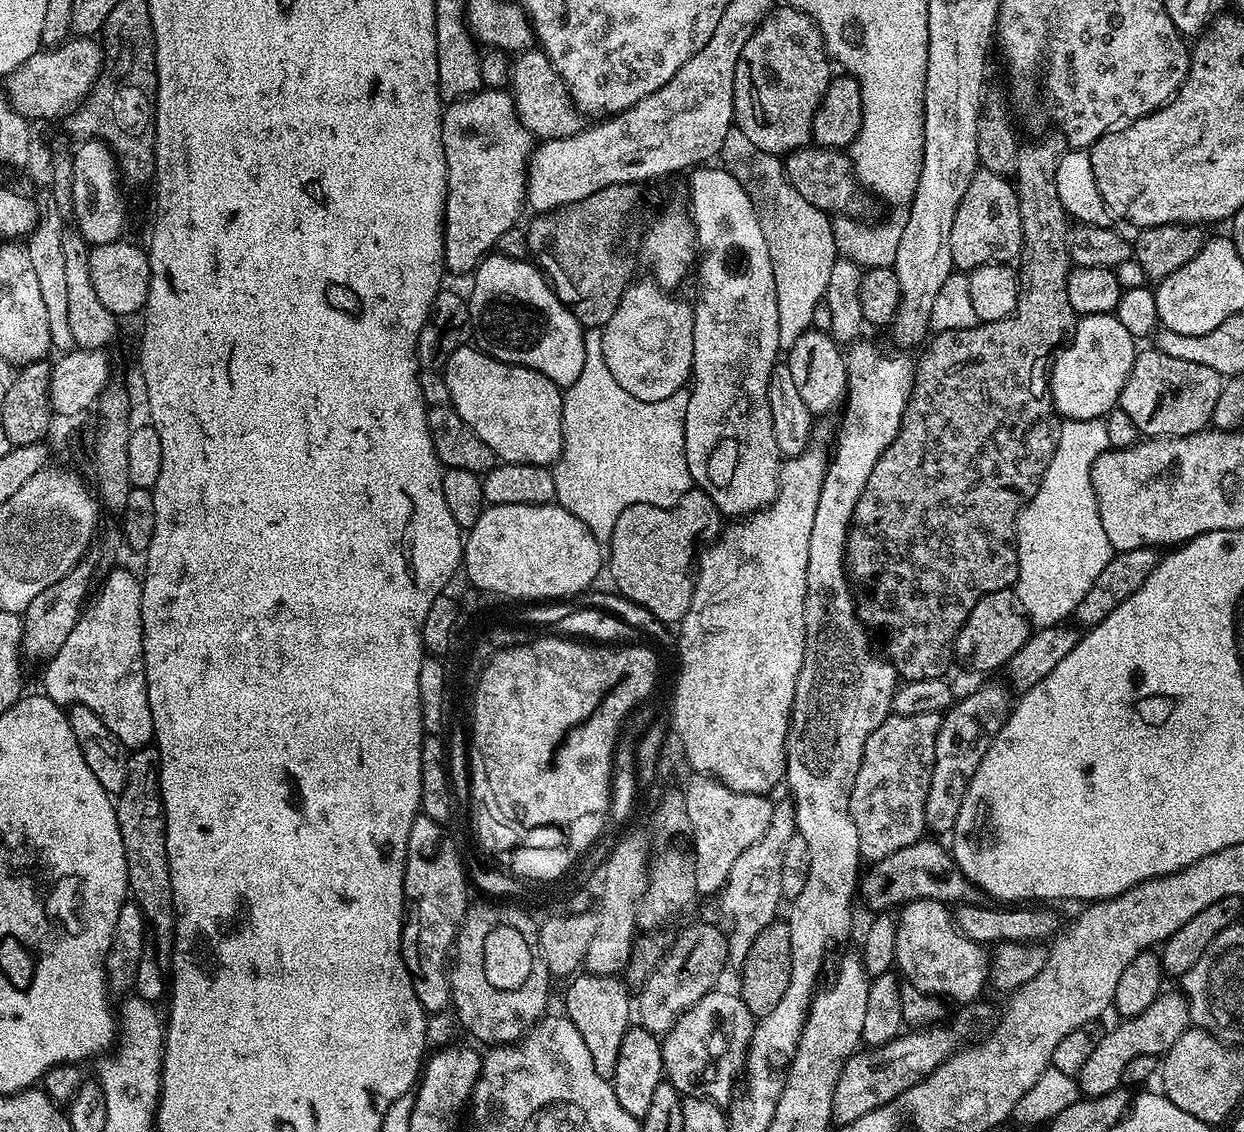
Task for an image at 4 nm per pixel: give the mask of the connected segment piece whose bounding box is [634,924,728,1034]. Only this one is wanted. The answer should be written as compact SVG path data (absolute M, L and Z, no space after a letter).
M696 924L670 944L655 970L639 985L640 997L634 1000L635 1015L640 1015L639 1027L657 1034L669 1032L683 1012L719 985L716 983L728 964L728 938L717 928L712 924Z

